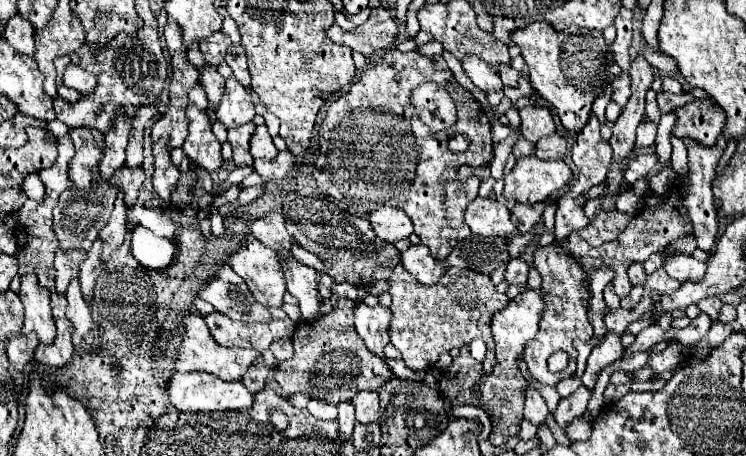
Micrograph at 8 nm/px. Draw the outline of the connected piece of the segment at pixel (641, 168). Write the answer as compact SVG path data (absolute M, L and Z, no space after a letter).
M640 154L640 156L636 156L634 160L630 160L628 170L624 172L624 180L626 180L628 188L632 188L636 180L648 176L648 172L650 172L656 164L658 164L656 154Z

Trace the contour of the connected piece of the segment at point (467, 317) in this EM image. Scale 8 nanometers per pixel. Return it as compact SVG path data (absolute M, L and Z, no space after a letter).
M398 264L394 274L390 276L390 294L392 294L390 342L402 352L402 360L408 368L416 372L426 370L434 366L434 360L438 360L440 354L450 352L452 348L462 348L464 344L470 344L476 336L480 336L488 346L488 354L484 358L484 372L492 372L492 368L496 366L496 358L494 358L494 338L492 338L490 322L492 322L492 314L508 304L508 298L506 294L496 292L490 276L472 270L446 270L438 284L424 286L416 282L416 278L412 278L412 274L404 270L404 266Z

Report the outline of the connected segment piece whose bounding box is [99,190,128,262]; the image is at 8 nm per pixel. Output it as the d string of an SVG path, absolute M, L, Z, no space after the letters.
M119 190L111 217L107 225L99 232L99 238L103 242L101 257L103 262L106 262L111 253L124 243L124 240L126 239L125 235L128 232L126 225L127 217L124 193Z

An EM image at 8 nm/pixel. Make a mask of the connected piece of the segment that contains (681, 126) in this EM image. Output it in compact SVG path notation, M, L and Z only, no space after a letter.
M692 100L674 110L676 124L672 134L676 138L690 138L708 148L716 146L720 130L724 128L724 114L708 100Z

